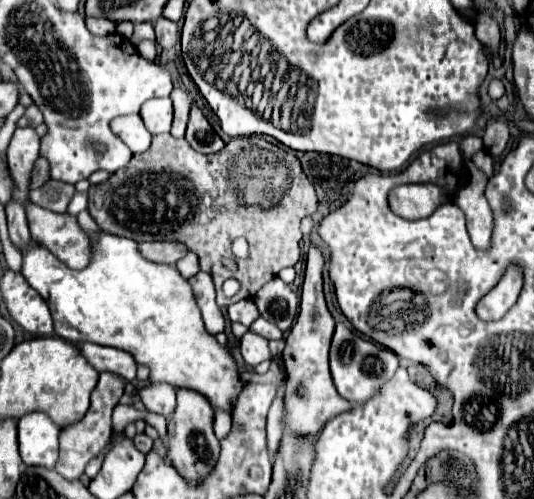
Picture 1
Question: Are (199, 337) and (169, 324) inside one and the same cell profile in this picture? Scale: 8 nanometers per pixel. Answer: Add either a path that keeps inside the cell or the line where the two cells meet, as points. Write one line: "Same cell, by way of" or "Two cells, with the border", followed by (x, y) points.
Same cell, by way of (184, 335)

